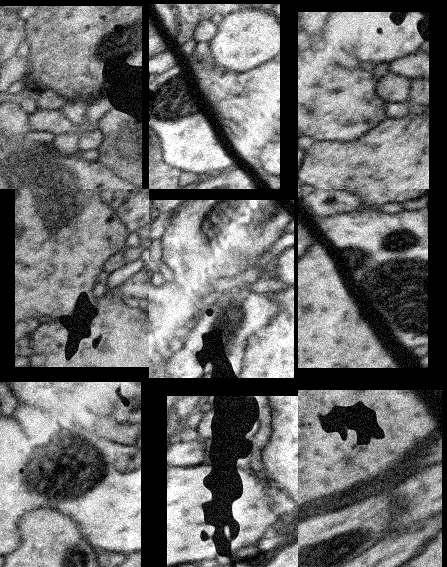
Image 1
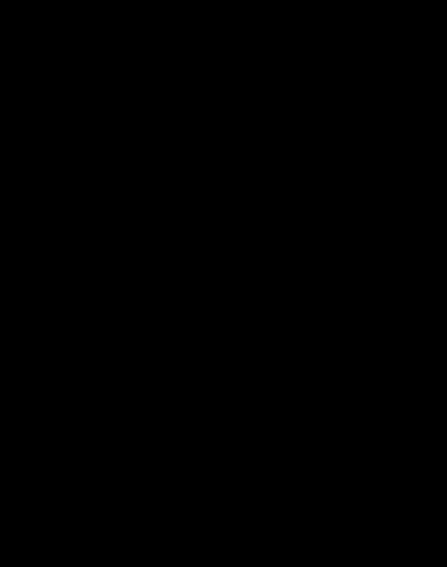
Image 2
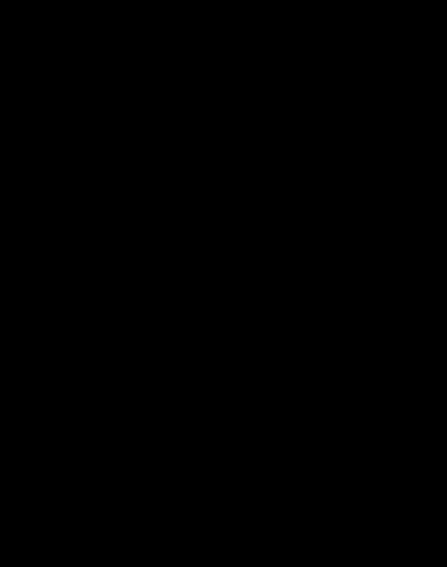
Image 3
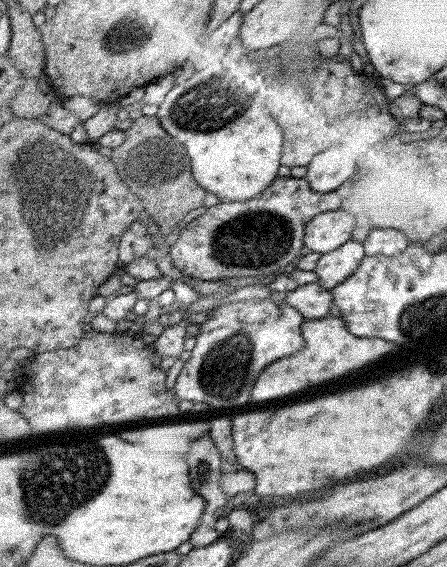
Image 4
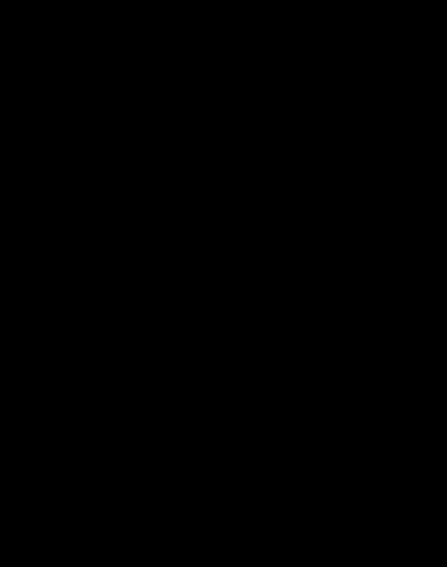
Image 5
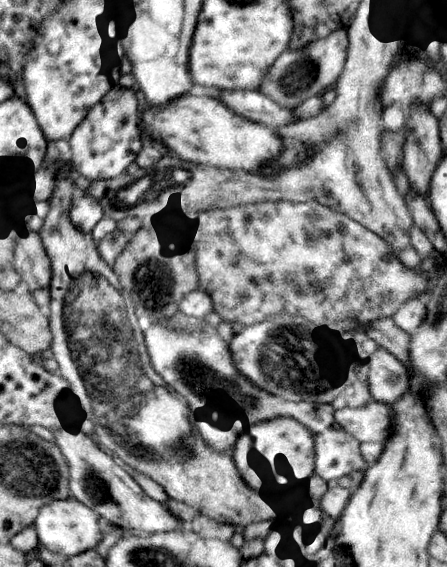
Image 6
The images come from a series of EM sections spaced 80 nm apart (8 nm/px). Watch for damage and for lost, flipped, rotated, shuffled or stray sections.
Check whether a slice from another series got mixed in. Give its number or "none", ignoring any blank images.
6

